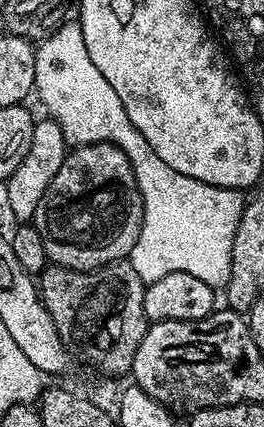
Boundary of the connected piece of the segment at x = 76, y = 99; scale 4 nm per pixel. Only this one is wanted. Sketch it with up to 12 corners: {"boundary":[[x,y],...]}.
{"boundary":[[81,24],[36,44],[33,86],[66,144],[131,161],[145,284],[231,273],[246,196],[175,173],[95,69]]}

